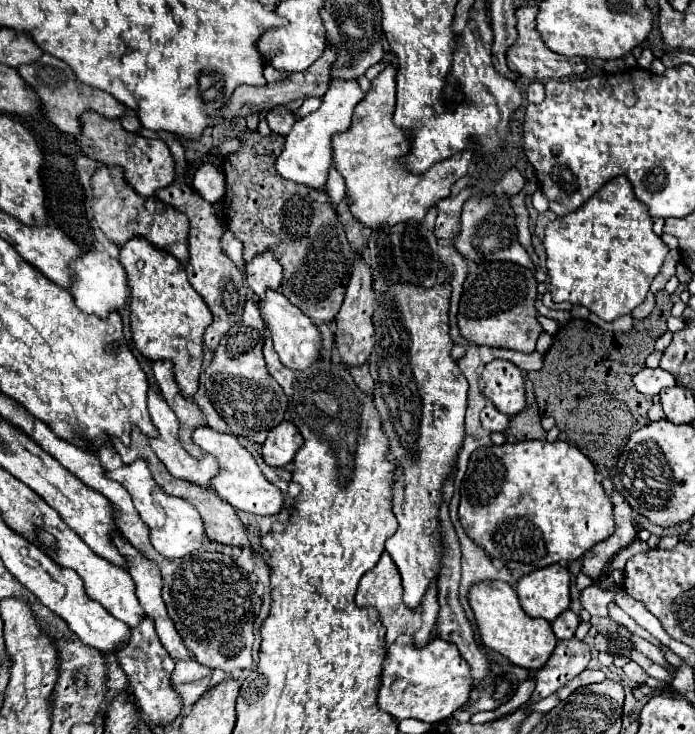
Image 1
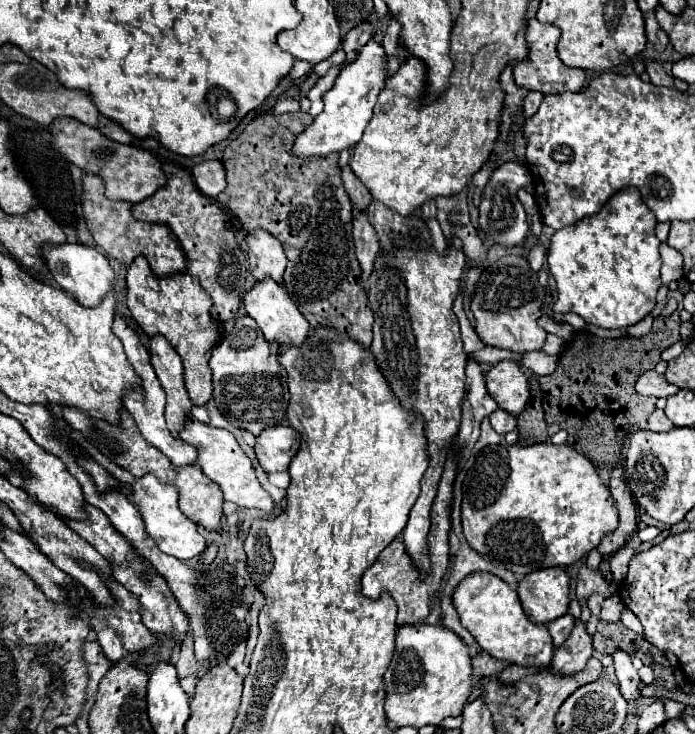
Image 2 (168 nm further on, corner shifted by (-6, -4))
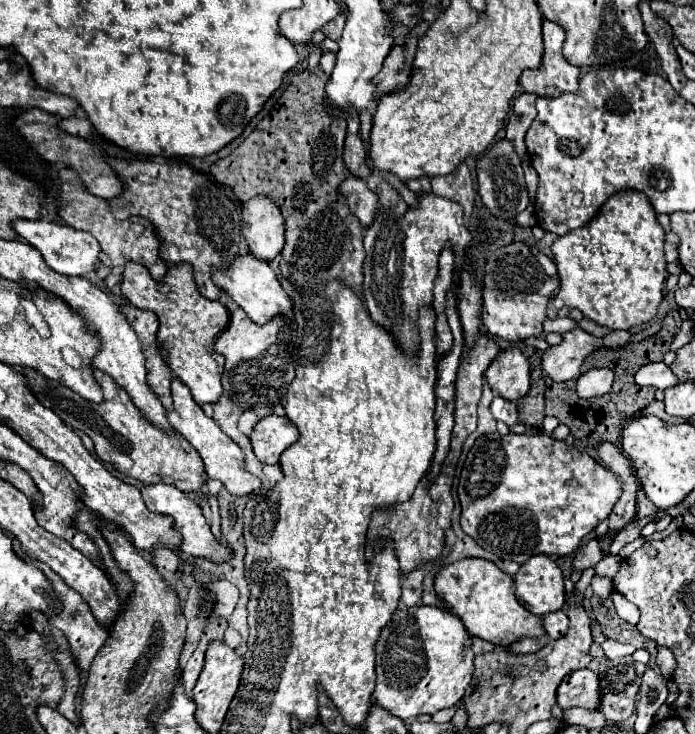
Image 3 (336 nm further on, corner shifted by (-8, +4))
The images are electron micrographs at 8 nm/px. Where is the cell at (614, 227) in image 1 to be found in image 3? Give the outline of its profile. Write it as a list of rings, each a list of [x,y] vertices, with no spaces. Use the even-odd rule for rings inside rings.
[[[628,189],[612,195],[590,223],[558,237],[552,253],[560,275],[556,309],[580,309],[584,317],[610,329],[632,329],[656,315],[668,275],[664,231],[644,193]]]

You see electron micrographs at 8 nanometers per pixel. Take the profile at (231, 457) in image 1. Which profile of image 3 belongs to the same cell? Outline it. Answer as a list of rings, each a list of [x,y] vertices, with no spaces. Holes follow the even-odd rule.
[[[174,379],[172,381],[172,397],[174,397],[174,409],[166,413],[170,425],[174,427],[174,431],[178,431],[182,437],[186,437],[192,447],[200,453],[202,461],[204,461],[204,469],[206,469],[206,475],[210,479],[218,479],[224,483],[224,487],[232,493],[232,495],[250,495],[250,493],[256,493],[258,489],[262,489],[262,481],[252,475],[250,471],[246,471],[246,461],[244,461],[244,455],[242,455],[242,449],[240,445],[230,439],[218,425],[212,417],[206,417],[206,413],[202,411],[202,407],[192,399],[188,387],[184,387],[184,383],[180,379]]]

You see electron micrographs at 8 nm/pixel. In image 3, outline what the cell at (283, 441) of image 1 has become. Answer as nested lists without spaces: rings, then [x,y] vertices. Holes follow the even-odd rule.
[[[274,413],[260,419],[250,435],[256,457],[266,465],[278,463],[280,455],[298,439],[300,433],[296,425],[290,423],[288,417],[278,417]]]

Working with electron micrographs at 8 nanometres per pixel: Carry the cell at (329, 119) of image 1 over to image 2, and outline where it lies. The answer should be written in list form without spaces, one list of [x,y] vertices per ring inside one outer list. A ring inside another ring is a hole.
[[[376,41],[366,43],[354,61],[346,63],[340,69],[340,75],[336,77],[336,83],[330,91],[324,93],[324,111],[314,119],[312,125],[308,125],[300,137],[296,137],[294,153],[300,159],[306,159],[310,155],[330,155],[340,153],[342,149],[354,147],[366,129],[366,125],[372,119],[372,111],[376,105],[376,99],[380,91],[384,89],[388,79],[388,65],[386,65],[386,53],[384,47]]]

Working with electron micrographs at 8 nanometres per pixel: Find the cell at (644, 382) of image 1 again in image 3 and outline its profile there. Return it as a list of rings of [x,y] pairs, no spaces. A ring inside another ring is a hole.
[[[648,363],[644,367],[640,367],[636,371],[636,383],[646,387],[646,385],[652,385],[656,389],[668,389],[668,387],[674,387],[678,383],[676,375],[670,371],[670,367],[666,363]]]

